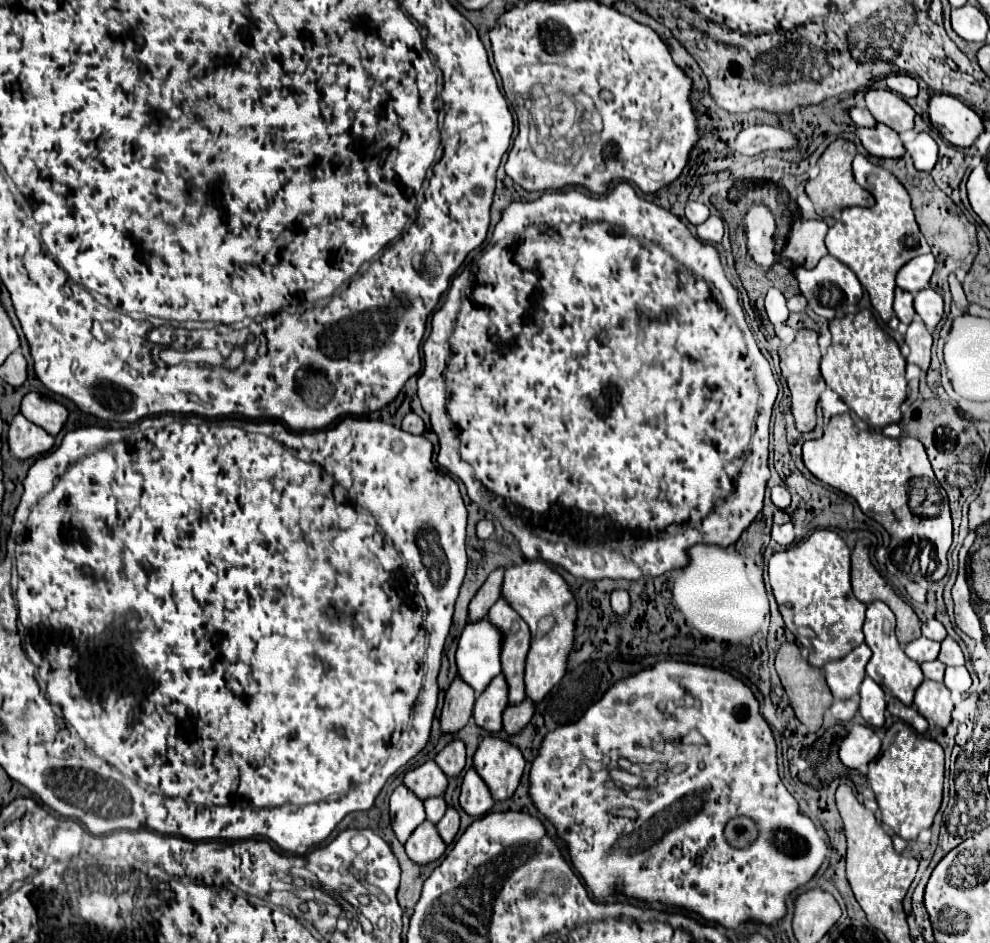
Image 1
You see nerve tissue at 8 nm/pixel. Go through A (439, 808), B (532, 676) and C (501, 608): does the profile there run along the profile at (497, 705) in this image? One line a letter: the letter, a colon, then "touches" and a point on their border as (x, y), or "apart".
A: apart
B: apart
C: touches (508, 687)

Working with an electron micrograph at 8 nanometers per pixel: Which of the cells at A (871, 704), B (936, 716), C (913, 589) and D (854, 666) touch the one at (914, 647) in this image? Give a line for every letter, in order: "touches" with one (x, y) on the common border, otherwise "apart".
A: apart
B: apart
C: apart
D: apart

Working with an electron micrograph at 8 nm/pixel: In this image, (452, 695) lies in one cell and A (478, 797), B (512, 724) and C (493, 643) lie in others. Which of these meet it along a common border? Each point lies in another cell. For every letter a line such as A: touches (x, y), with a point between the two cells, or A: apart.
A: apart
B: apart
C: touches (467, 683)

